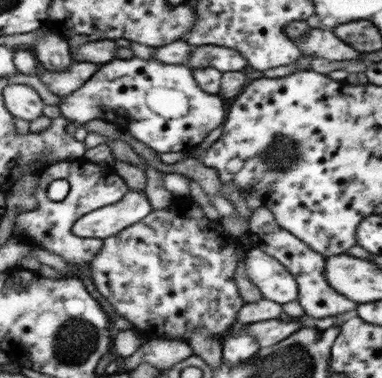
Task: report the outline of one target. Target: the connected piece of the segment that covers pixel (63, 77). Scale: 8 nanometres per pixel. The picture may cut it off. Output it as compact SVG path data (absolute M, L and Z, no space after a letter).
M73 62L67 70L61 72L46 70L46 73L39 75L39 78L54 95L64 97L74 93L88 81L100 66L100 63Z

